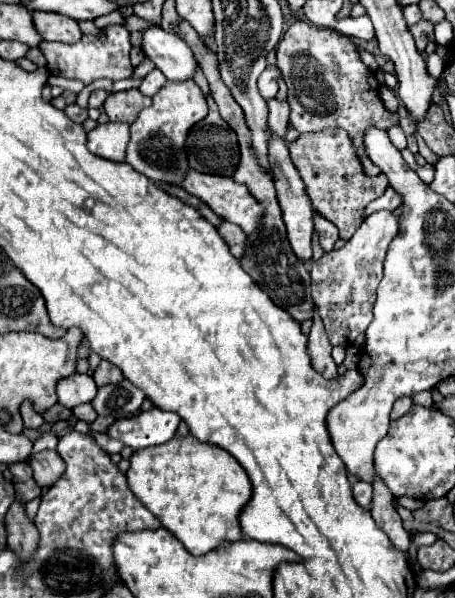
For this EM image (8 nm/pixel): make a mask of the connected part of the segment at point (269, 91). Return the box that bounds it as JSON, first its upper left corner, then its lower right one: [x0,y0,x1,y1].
[259,69,279,99]

